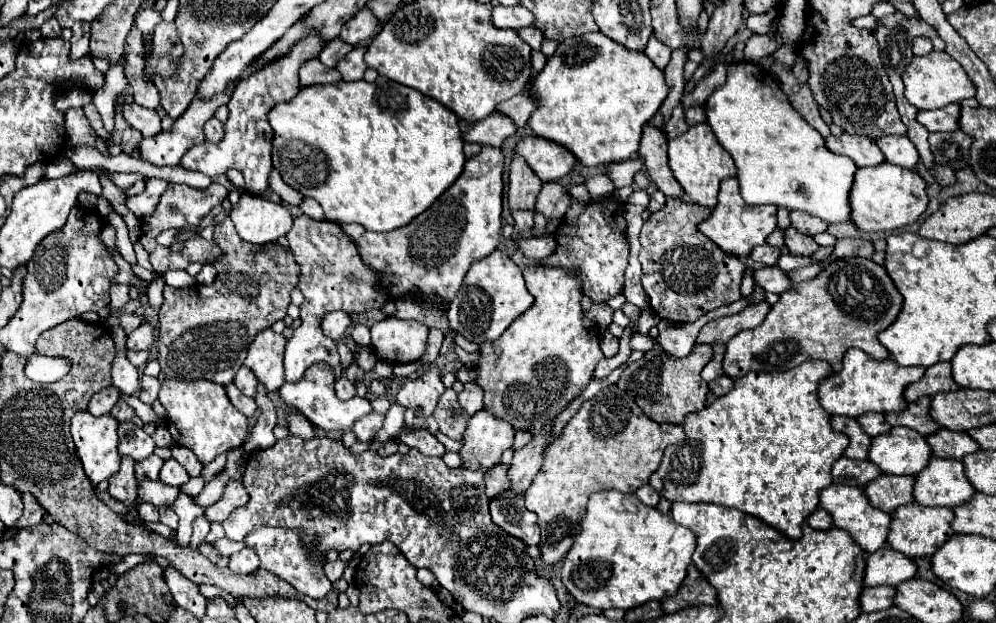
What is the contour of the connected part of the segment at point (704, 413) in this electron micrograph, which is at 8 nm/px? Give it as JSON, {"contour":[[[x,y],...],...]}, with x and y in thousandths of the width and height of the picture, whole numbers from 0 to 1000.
{"contour":[[[813,578],[813,581],[807,581],[795,594],[789,594],[789,597],[751,597],[749,604],[741,607],[737,613],[737,623],[719,639],[715,648],[711,648],[707,658],[699,661],[699,665],[693,665],[689,668],[687,674],[687,706],[669,719],[667,726],[667,735],[665,735],[665,745],[661,751],[661,761],[667,774],[667,799],[671,799],[673,806],[679,806],[679,803],[685,803],[685,806],[711,806],[711,809],[723,809],[723,812],[729,812],[729,815],[741,815],[749,825],[755,825],[759,831],[763,831],[765,838],[777,844],[779,851],[785,851],[785,857],[789,857],[791,864],[795,867],[801,867],[801,860],[805,860],[805,841],[811,835],[811,828],[821,815],[823,803],[821,803],[821,787],[829,783],[835,777],[835,745],[845,732],[845,726],[849,722],[849,700],[837,693],[837,687],[833,687],[833,665],[825,655],[823,642],[821,642],[821,620],[825,610],[833,607],[837,600],[837,594],[833,591],[833,584],[829,584],[827,578]]]}

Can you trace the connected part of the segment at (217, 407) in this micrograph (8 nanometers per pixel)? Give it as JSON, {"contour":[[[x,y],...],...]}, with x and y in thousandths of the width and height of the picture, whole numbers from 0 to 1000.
{"contour":[[[165,610],[159,642],[169,661],[169,690],[175,713],[191,719],[203,745],[209,745],[217,732],[243,716],[249,703],[249,671],[231,648],[225,620],[211,610]]]}

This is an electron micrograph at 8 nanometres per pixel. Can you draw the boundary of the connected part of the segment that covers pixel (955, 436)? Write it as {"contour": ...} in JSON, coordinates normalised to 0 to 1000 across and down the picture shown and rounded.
{"contour":[[[944,687],[944,693],[932,700],[930,706],[936,716],[938,732],[942,732],[942,735],[966,738],[970,729],[978,729],[984,722],[982,709],[978,703],[974,703],[970,693],[958,693],[958,690],[950,690],[950,687]]]}

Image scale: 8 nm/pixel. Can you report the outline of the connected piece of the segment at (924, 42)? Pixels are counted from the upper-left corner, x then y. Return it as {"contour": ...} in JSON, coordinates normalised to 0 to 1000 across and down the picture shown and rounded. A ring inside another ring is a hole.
{"contour":[[[920,58],[918,64],[916,64],[916,80],[918,80],[918,87],[934,87],[936,80],[938,80],[938,74],[936,74],[936,64],[934,61],[928,61],[928,58]]]}

